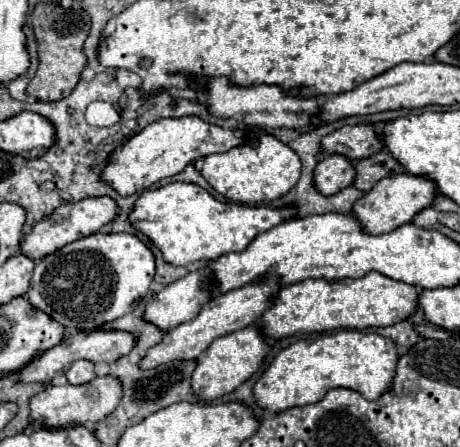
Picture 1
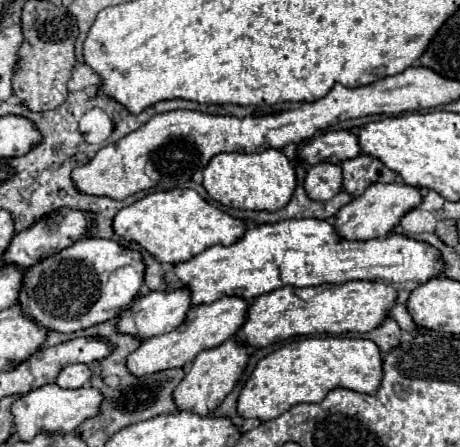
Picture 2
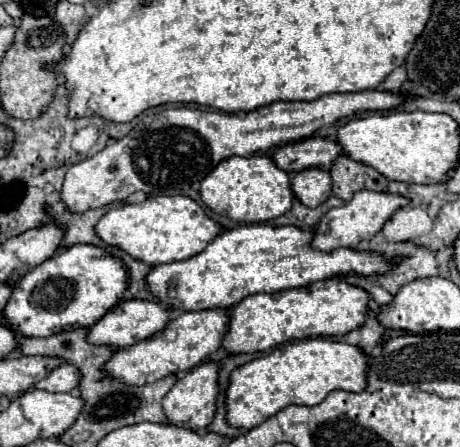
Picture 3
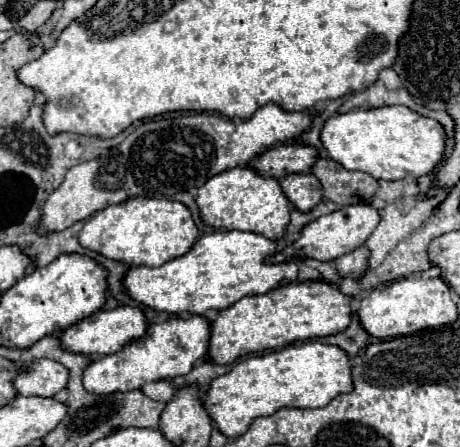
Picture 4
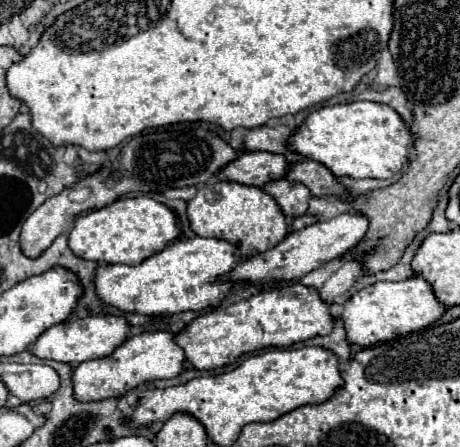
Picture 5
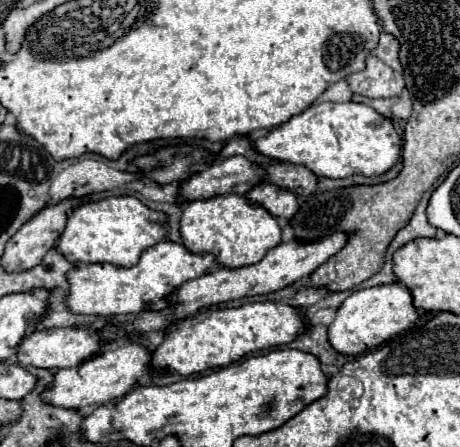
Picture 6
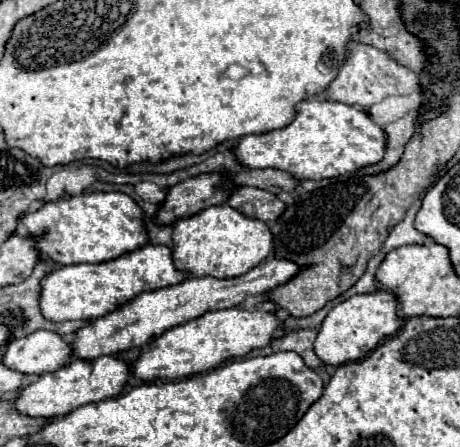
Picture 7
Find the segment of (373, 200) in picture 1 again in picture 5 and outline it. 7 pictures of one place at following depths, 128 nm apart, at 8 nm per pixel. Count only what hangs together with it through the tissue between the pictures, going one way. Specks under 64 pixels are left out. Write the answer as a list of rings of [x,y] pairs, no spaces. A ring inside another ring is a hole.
[[[340,214],[332,220],[316,222],[298,232],[290,232],[278,246],[246,258],[226,278],[232,282],[246,282],[246,286],[258,286],[262,282],[298,280],[304,274],[316,270],[318,266],[350,252],[364,238],[366,230],[368,230],[368,218],[362,214]]]

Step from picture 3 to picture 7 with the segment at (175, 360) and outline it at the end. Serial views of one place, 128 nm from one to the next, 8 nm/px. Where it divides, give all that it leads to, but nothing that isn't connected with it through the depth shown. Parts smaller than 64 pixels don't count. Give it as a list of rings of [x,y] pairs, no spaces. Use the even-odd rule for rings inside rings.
[[[100,356],[96,360],[80,360],[72,358],[72,362],[56,372],[40,376],[36,382],[28,384],[20,390],[16,408],[22,414],[28,416],[42,416],[42,418],[54,418],[64,416],[76,410],[78,406],[90,404],[90,402],[102,402],[112,396],[118,396],[130,376],[130,366],[116,358],[116,356]]]

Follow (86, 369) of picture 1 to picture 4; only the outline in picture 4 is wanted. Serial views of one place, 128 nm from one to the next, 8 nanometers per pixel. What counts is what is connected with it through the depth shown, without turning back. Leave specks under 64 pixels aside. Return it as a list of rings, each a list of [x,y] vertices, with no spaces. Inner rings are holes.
[[[42,358],[28,364],[14,378],[14,386],[22,396],[54,396],[56,392],[66,388],[68,376],[70,372],[66,366],[54,360]]]

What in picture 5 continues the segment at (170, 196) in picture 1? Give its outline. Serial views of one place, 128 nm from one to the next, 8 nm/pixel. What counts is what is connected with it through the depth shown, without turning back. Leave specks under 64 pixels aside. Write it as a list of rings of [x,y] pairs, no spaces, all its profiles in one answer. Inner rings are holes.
[[[120,198],[110,206],[92,210],[80,216],[74,224],[74,230],[68,236],[70,248],[76,256],[86,260],[96,260],[102,264],[140,264],[166,246],[174,244],[182,236],[182,226],[176,218],[176,212],[166,204],[156,202],[154,198]]]

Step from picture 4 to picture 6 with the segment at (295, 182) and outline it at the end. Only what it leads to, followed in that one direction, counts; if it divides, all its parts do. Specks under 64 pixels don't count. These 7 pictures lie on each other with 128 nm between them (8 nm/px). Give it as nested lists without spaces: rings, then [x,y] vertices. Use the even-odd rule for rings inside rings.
[[[262,182],[256,188],[252,188],[252,192],[248,192],[246,198],[254,204],[262,204],[276,218],[290,220],[298,210],[296,196],[270,182]]]

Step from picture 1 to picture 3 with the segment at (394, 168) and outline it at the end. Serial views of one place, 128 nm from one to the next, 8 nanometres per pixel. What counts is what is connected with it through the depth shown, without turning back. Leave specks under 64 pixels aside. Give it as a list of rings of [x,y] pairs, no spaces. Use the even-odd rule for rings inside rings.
[[[338,156],[338,160],[330,168],[334,194],[342,200],[352,200],[352,196],[360,190],[376,190],[384,192],[388,188],[388,178],[382,176],[372,166],[356,162],[348,156]]]

